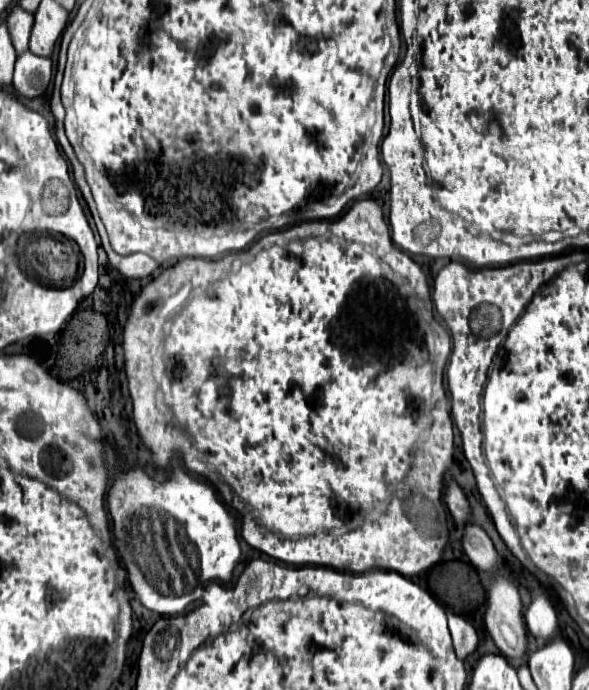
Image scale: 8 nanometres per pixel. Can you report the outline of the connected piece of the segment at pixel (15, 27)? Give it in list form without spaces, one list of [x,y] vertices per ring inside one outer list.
[[[14,6],[12,12],[8,14],[8,30],[16,48],[16,54],[24,54],[28,50],[28,40],[30,40],[30,30],[32,30],[32,14],[22,10],[20,6]]]

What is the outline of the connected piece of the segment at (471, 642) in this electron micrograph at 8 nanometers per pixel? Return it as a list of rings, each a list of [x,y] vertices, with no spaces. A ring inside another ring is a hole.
[[[448,612],[448,626],[450,626],[452,640],[454,640],[456,656],[460,660],[464,660],[466,656],[470,656],[476,650],[476,646],[478,646],[478,634],[472,628],[472,624],[468,624],[462,616],[458,616],[454,612]]]

